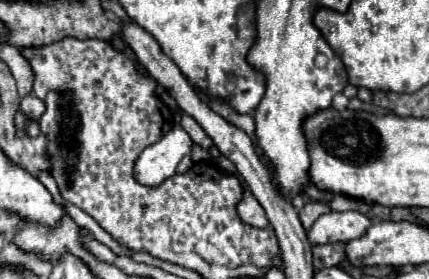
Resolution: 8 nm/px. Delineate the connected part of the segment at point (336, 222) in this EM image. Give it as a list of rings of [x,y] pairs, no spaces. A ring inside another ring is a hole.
[[[328,212],[322,214],[308,232],[310,244],[328,244],[328,242],[350,242],[360,238],[370,226],[370,220],[360,212]]]

